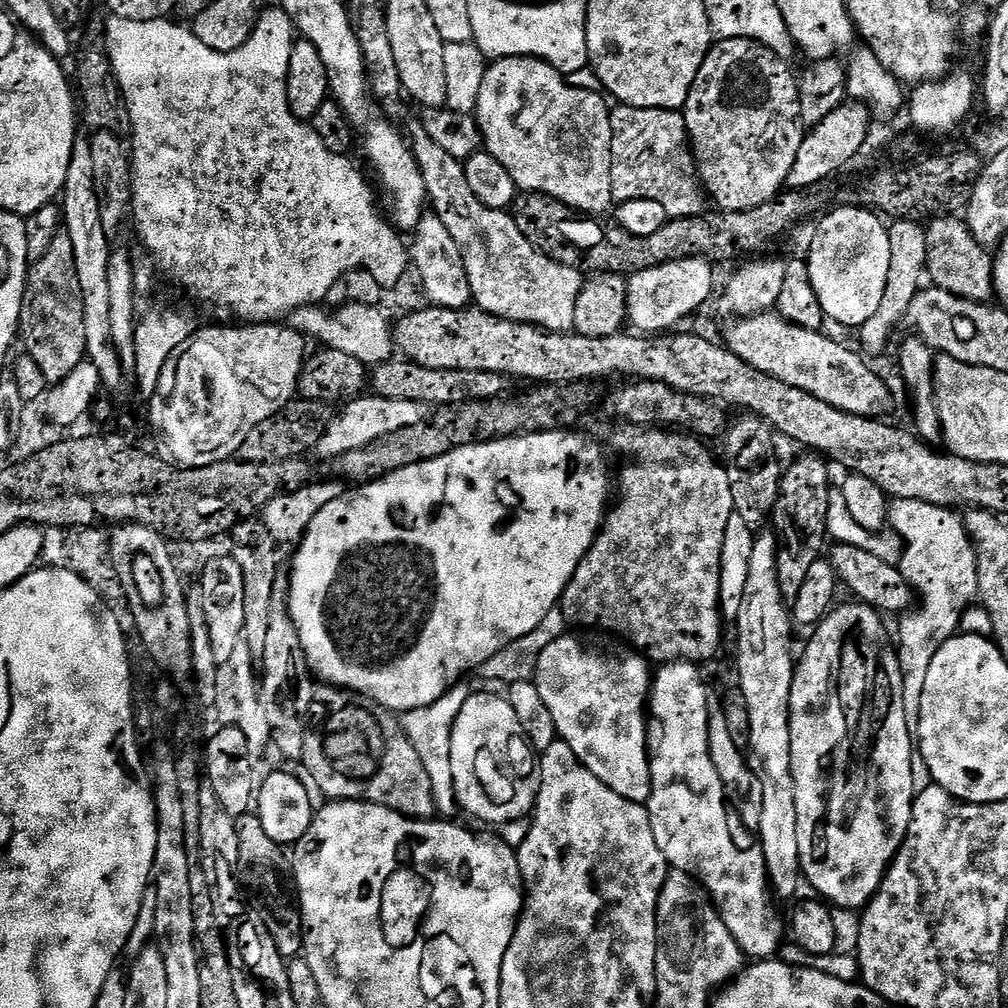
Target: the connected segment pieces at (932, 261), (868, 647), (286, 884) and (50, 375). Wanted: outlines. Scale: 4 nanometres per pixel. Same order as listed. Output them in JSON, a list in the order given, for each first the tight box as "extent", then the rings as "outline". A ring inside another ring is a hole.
[{"extent":[927,214,996,302],"outline":[[[945,214],[927,225],[928,266],[927,275],[937,288],[956,294],[962,299],[988,302],[996,291],[994,256],[974,238],[967,223],[959,215]]]},{"extent":[790,606,918,910],"outline":[[[856,606],[860,608],[833,607],[824,620],[811,633],[812,641],[804,652],[804,657],[799,657],[796,665],[796,677],[792,683],[790,694],[790,762],[794,774],[796,787],[796,809],[798,810],[798,850],[800,851],[800,871],[803,879],[812,883],[812,888],[817,897],[823,898],[829,905],[837,908],[860,910],[875,896],[880,888],[880,883],[888,875],[912,821],[912,801],[916,799],[918,783],[912,773],[912,756],[914,760],[914,732],[908,728],[909,709],[903,702],[903,682],[906,679],[905,669],[900,663],[897,649],[892,649],[888,636],[884,633],[884,624],[881,613],[875,608]]]},{"extent":[238,814,306,958],"outline":[[[245,814],[239,817],[238,825],[241,844],[239,879],[243,887],[266,909],[270,917],[268,921],[270,934],[274,934],[274,942],[278,946],[280,955],[285,958],[299,957],[300,947],[306,944],[306,929],[297,901],[287,900],[288,891],[293,891],[294,888],[293,857],[291,855],[288,857],[284,853],[287,852],[285,845],[274,842],[274,838],[270,838],[266,830],[262,830],[259,815]]]},{"extent":[19,238,88,382],"outline":[[[57,238],[50,246],[50,250],[46,250],[46,254],[31,265],[24,313],[20,316],[19,335],[22,337],[22,344],[24,340],[25,346],[28,347],[27,355],[32,358],[36,366],[41,368],[48,382],[65,380],[86,359],[88,346],[86,344],[84,295],[82,294],[82,282],[78,280],[78,266],[72,240]]]}]

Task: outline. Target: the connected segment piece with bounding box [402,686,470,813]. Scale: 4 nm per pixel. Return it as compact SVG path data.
M453 686L447 694L438 698L425 708L403 713L402 727L410 738L414 750L418 750L418 758L422 758L422 766L426 766L426 774L430 774L430 786L434 790L437 809L441 813L457 811L458 803L454 790L454 765L450 762L450 744L454 734L454 726L458 714L462 714L462 706L468 701L469 689L464 686Z

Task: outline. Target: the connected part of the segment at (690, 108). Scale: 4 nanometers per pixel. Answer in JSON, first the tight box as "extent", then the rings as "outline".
{"extent":[683,39,808,212],"outline":[[[719,39],[708,56],[704,59],[699,72],[696,75],[694,86],[691,87],[687,102],[683,106],[684,121],[687,124],[689,143],[692,146],[693,155],[696,158],[697,175],[709,197],[717,202],[715,204],[721,211],[737,212],[738,210],[756,209],[763,203],[772,201],[778,196],[786,185],[786,180],[796,162],[798,151],[803,144],[805,136],[808,134],[808,126],[804,123],[801,112],[799,79],[790,70],[791,65],[781,59],[780,56],[770,51],[764,44],[750,39]]]}

